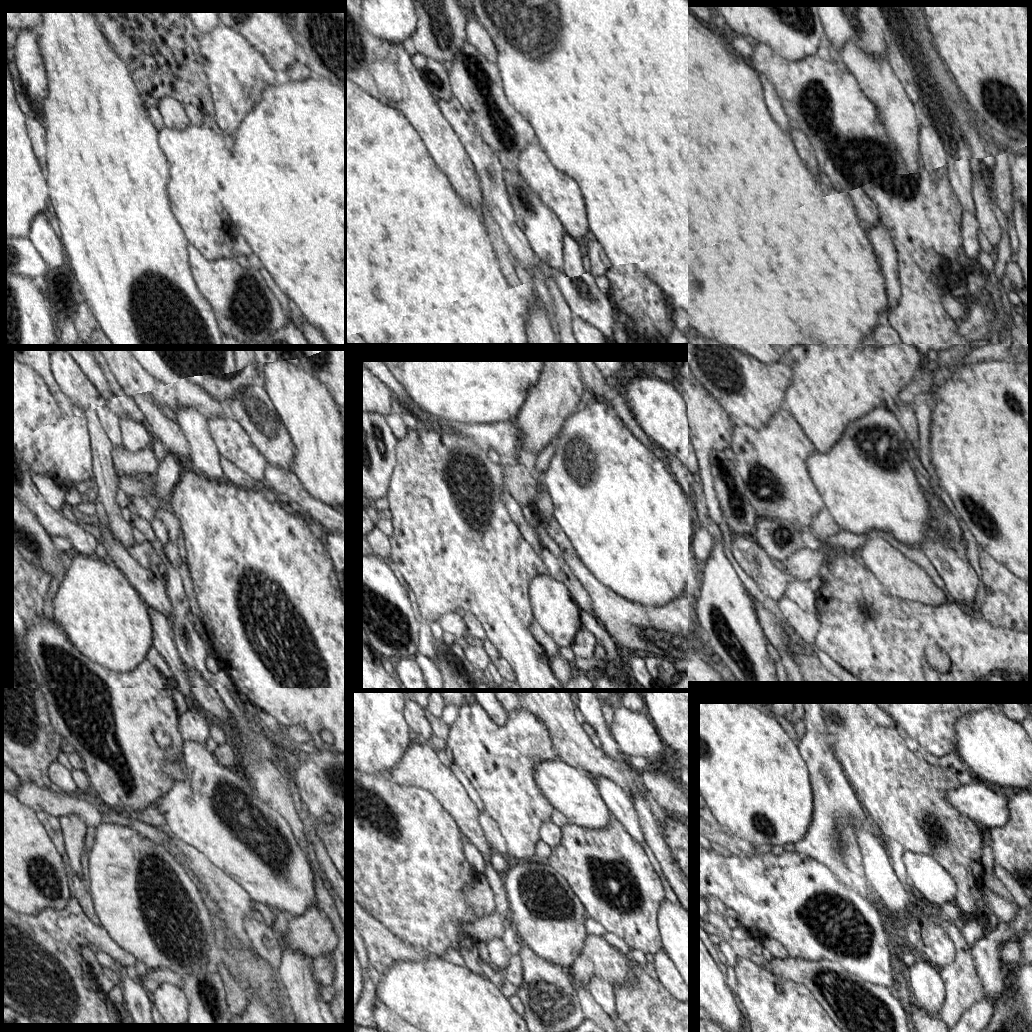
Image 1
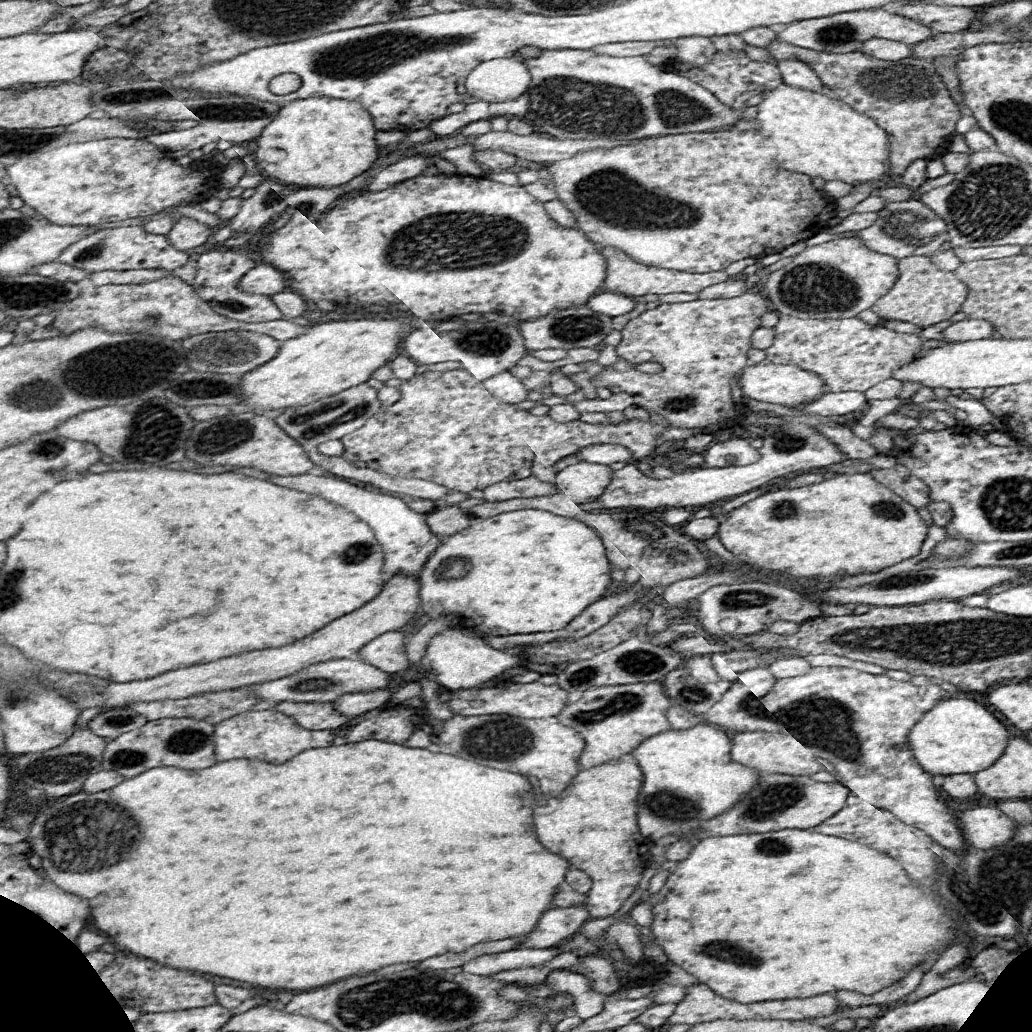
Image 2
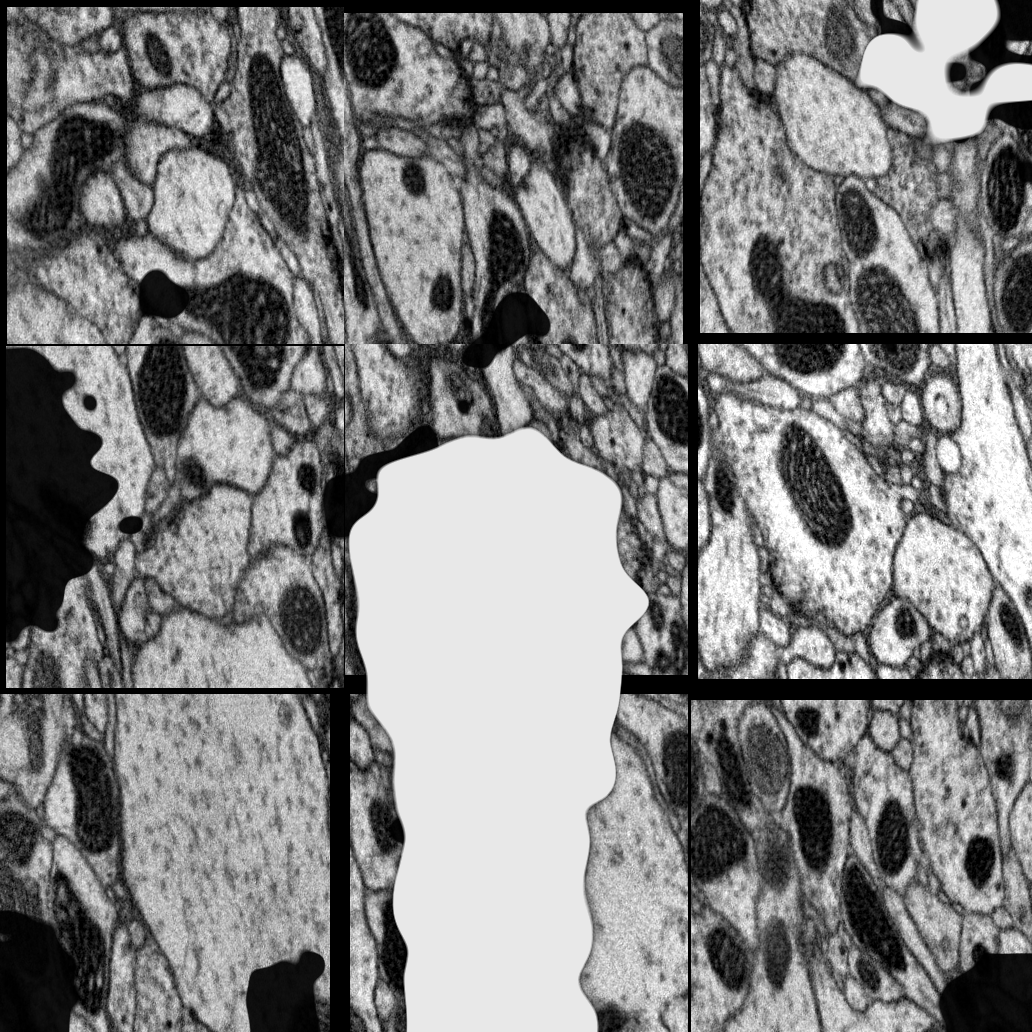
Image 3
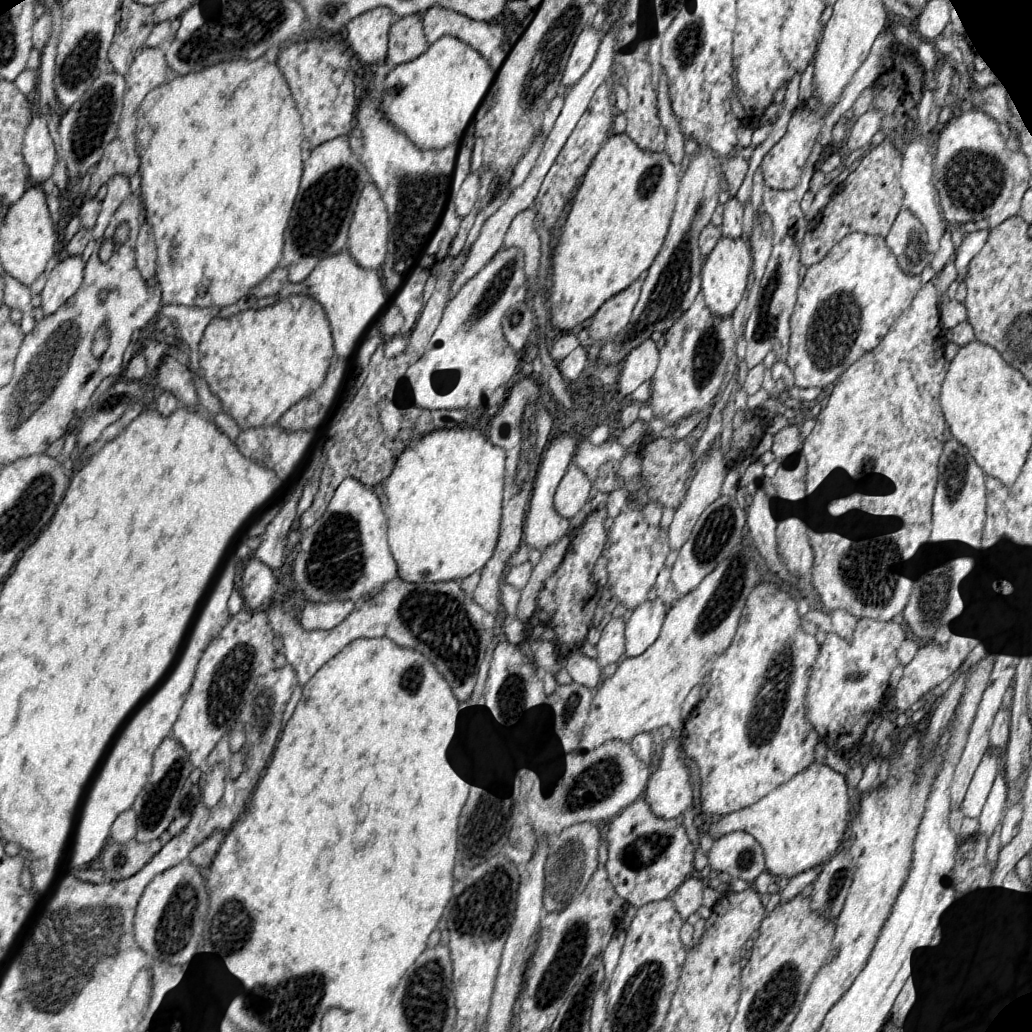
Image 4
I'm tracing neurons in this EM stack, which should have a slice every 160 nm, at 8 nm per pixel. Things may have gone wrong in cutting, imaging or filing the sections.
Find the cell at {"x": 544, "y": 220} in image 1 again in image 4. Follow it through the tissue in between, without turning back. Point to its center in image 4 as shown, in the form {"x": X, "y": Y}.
{"x": 259, "y": 584}

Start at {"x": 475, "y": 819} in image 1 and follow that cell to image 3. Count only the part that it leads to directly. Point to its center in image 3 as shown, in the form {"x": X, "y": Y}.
{"x": 717, "y": 352}

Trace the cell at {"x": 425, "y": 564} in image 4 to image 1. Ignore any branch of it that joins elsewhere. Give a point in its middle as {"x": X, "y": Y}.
{"x": 631, "y": 522}

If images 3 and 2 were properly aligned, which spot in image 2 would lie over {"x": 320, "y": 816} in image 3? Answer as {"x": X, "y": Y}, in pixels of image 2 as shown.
{"x": 281, "y": 759}

